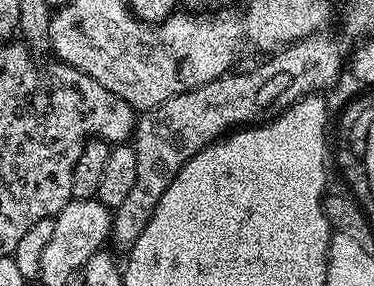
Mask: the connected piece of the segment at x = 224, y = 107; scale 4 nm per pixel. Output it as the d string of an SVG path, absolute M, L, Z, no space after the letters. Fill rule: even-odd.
M329 32L312 34L309 38L303 38L301 42L294 42L291 46L285 46L279 52L265 57L261 66L253 70L244 70L241 74L229 72L220 78L210 80L210 84L202 84L190 92L182 92L162 104L158 104L152 110L143 111L137 117L134 131L134 149L138 160L138 173L134 180L134 188L122 204L115 207L112 216L111 245L116 245L121 252L132 249L132 245L138 240L138 236L146 228L158 200L162 200L162 192L170 188L170 180L178 176L178 172L193 158L202 148L206 148L211 142L224 137L233 128L239 128L255 123L273 112L287 110L299 98L313 92L324 92L327 86L332 86L340 78L340 69L346 66L346 50L344 46Z

